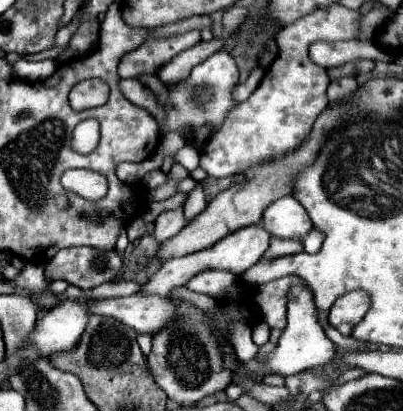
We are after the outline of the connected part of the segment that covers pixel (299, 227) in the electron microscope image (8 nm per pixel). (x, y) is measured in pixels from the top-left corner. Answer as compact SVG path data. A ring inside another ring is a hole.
M285 197L275 201L275 205L271 205L267 213L263 213L263 227L275 237L301 241L303 235L309 233L313 223L305 207L295 197Z

